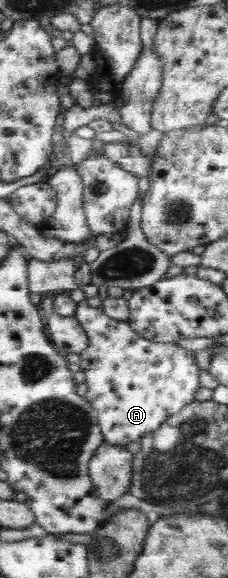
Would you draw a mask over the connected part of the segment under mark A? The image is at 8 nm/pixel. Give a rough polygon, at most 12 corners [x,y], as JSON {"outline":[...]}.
{"outline":[[102,307],[74,316],[107,444],[155,435],[196,401],[194,351]]}

